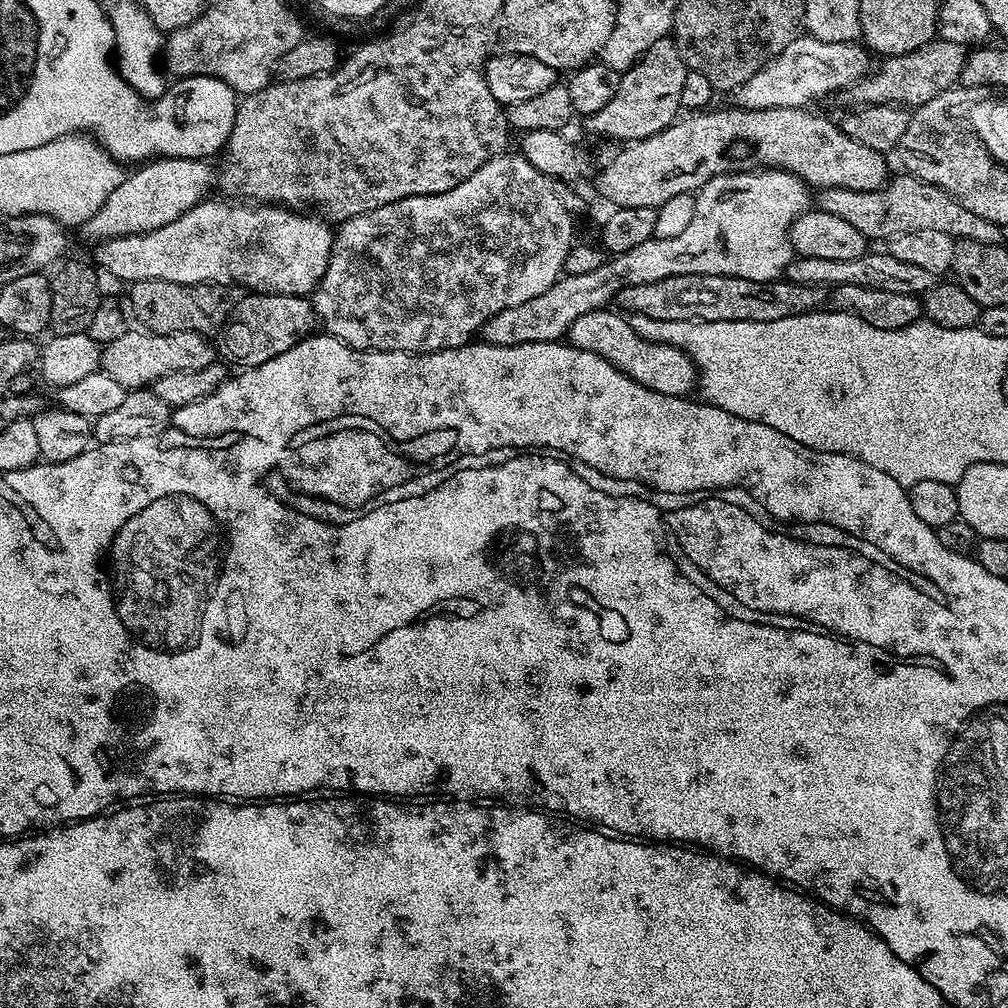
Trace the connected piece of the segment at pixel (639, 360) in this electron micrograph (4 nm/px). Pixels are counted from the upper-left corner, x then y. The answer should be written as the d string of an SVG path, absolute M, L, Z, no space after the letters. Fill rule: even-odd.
M599 308L590 314L582 314L582 318L570 326L567 343L573 344L578 350L590 350L590 354L598 354L602 359L609 360L618 370L622 370L622 374L658 394L687 397L691 393L688 391L695 389L698 384L696 363L674 346L650 342L642 338L642 334L634 334L634 326L630 326L628 316L612 311Z

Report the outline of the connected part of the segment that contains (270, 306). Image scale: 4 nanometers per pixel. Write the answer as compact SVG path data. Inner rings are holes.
M252 292L241 295L232 307L228 321L218 333L218 352L229 365L256 368L262 362L270 362L270 358L278 358L278 354L286 354L286 350L298 346L298 342L313 335L317 328L316 311L308 296Z

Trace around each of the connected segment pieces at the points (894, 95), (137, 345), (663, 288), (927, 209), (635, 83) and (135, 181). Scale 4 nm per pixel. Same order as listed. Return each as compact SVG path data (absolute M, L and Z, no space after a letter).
M935 39L922 46L917 52L901 56L885 56L880 65L873 67L863 78L856 81L851 89L857 105L895 104L897 106L915 106L943 97L944 91L959 81L960 71L966 59L965 45Z
M133 330L103 345L100 368L110 374L114 382L122 382L124 388L135 390L148 388L162 378L162 374L174 374L174 370L202 370L202 366L210 366L217 360L218 352L213 341L201 332L171 332L162 336L158 332Z
M682 274L674 278L662 278L658 282L642 282L638 286L624 285L616 293L615 303L625 313L646 318L658 318L662 322L778 322L778 318L790 318L798 314L811 312L841 312L854 314L854 318L862 318L870 322L870 326L878 326L882 330L898 330L902 326L910 326L921 319L922 300L910 294L893 294L891 290L874 290L866 286L850 286L849 284L799 284L787 278L770 282L750 282L750 278L734 278L718 274Z
M911 174L903 175L893 175L878 190L863 192L845 188L821 188L814 196L815 207L826 214L834 214L834 218L846 218L850 226L854 226L872 242L884 242L894 234L910 230L942 230L942 234L950 234L962 240L1000 243L999 224L986 222L986 218L978 218L973 212L966 210L962 202L958 202L938 186L928 184Z
M671 35L663 36L632 65L620 73L614 98L594 114L583 117L582 124L596 136L613 136L619 142L631 142L658 134L681 115L682 82L686 82L688 67Z
M165 156L153 158L141 163L137 172L129 171L125 175L122 186L106 198L106 202L82 226L82 232L91 242L113 240L119 236L142 234L150 230L158 230L174 218L182 218L193 206L209 195L208 187L214 184L214 168L207 159L195 160L181 156Z

